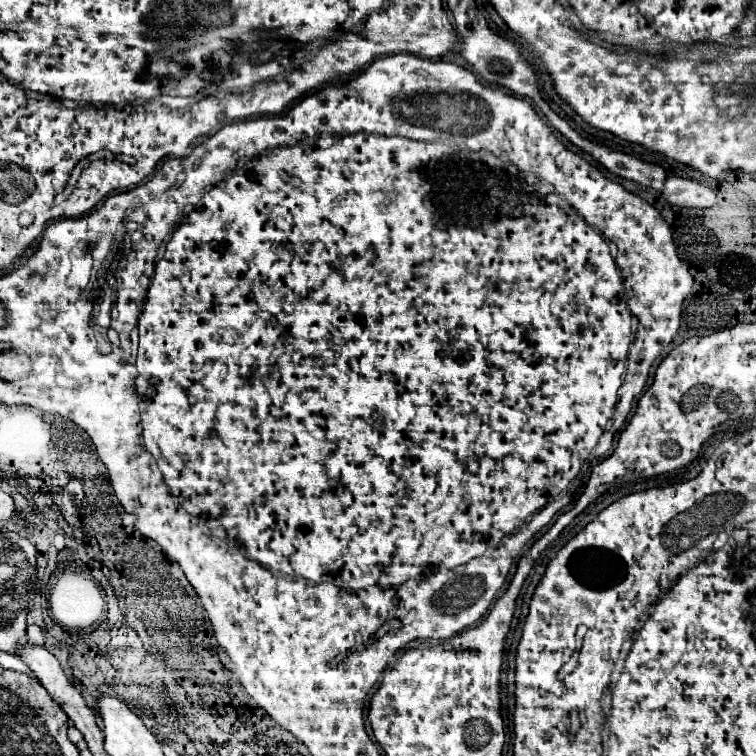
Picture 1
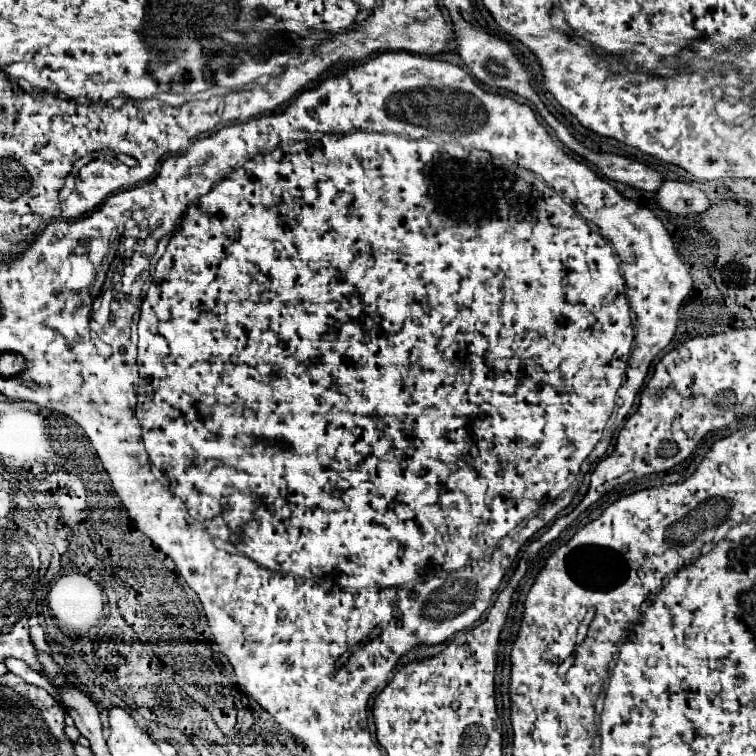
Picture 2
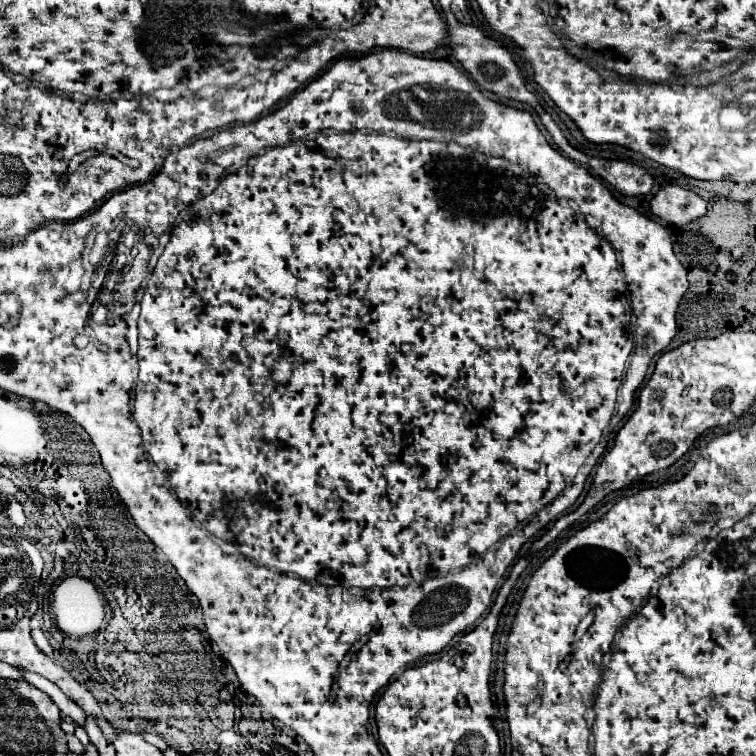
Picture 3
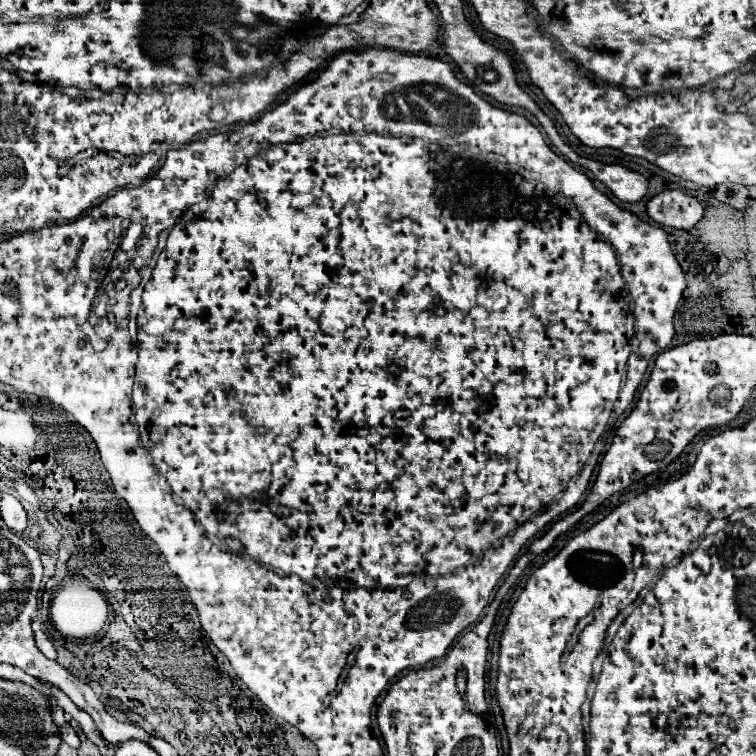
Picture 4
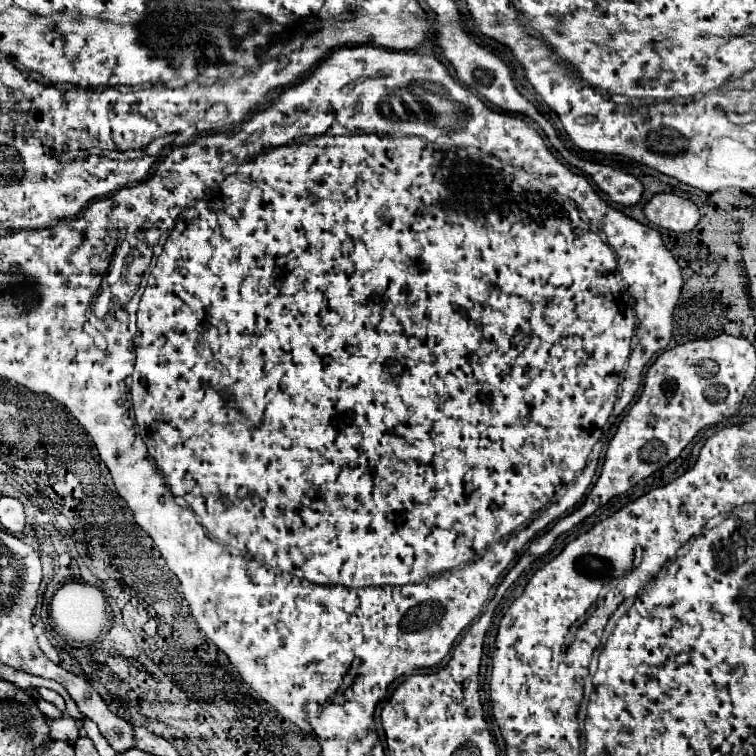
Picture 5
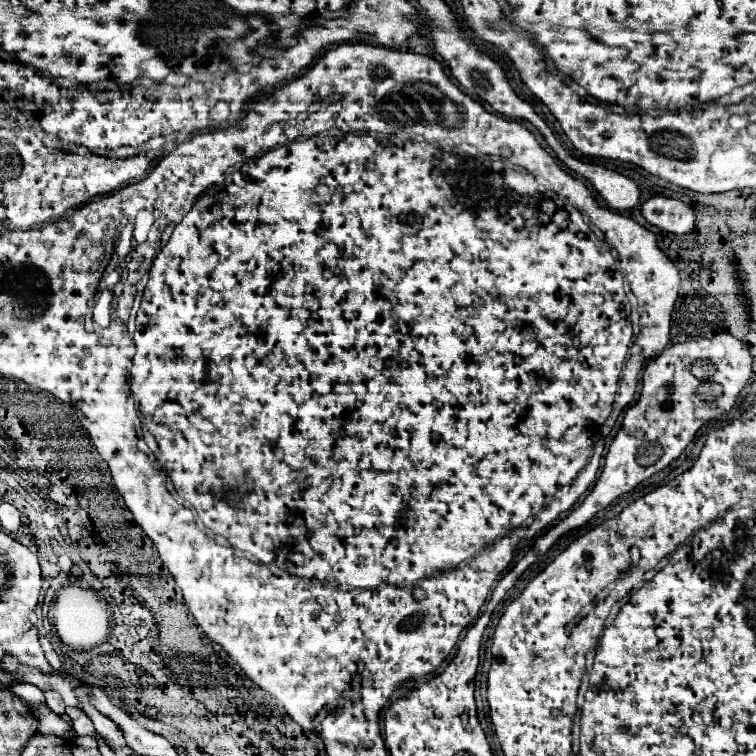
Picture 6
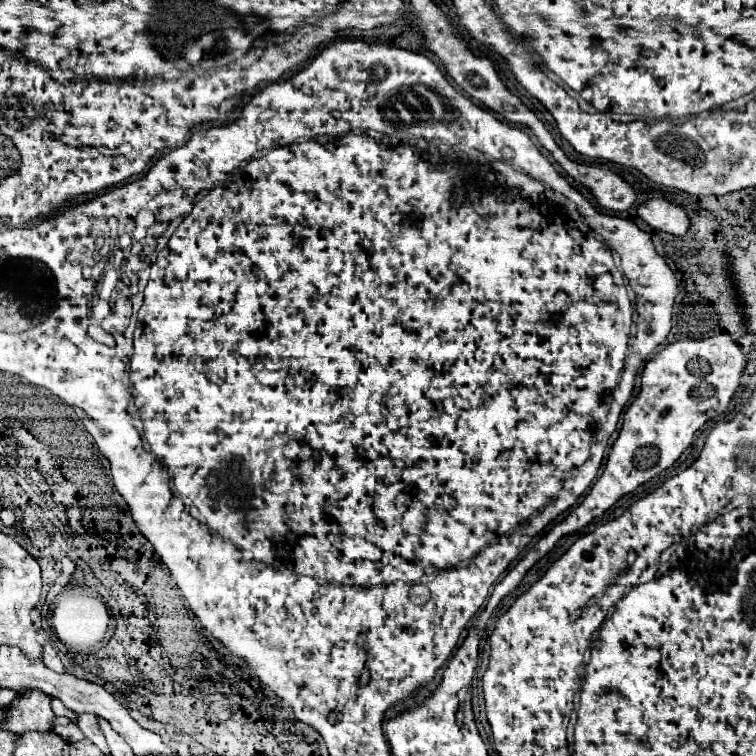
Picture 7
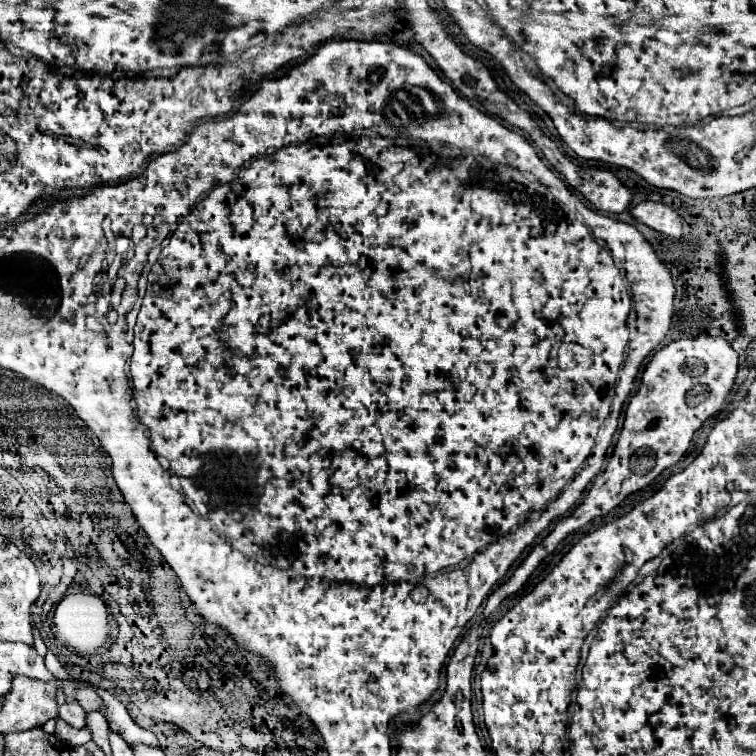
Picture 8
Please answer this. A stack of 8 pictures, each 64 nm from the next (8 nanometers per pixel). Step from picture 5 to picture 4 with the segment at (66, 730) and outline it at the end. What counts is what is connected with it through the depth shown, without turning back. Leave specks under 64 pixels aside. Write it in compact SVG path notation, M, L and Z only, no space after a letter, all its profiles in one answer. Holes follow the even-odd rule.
M66 724L66 726L60 726L58 728L60 732L60 738L66 742L66 744L70 744L72 748L78 748L78 744L80 744L80 738L78 738L78 734L76 734L76 730L70 726L70 724Z

